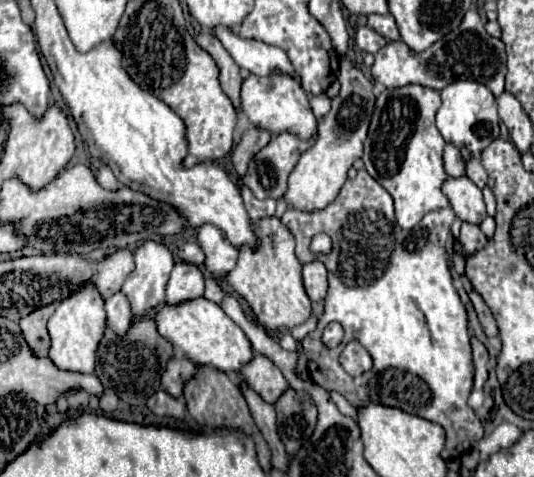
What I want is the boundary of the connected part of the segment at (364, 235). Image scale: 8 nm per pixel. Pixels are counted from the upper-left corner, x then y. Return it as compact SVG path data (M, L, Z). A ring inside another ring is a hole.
M359 170L353 180L347 180L337 198L329 206L325 206L325 210L305 214L303 210L287 208L281 218L281 222L293 232L297 240L295 254L299 262L305 264L311 260L321 260L329 270L327 308L319 318L317 328L303 338L303 350L313 382L317 382L325 390L335 390L343 394L353 406L359 406L363 402L379 402L441 424L443 430L447 432L447 442L441 452L443 460L461 458L475 442L483 438L483 426L479 418L467 406L467 398L473 388L473 362L471 362L471 344L467 330L467 310L457 290L451 284L451 272L445 252L445 242L449 238L453 218L455 218L453 208L447 206L425 214L419 226L411 230L399 228L395 224L393 198L365 170ZM319 232L327 234L333 242L333 250L329 254L313 254L309 248L311 238ZM333 320L343 324L345 338L337 348L327 348L321 340L321 334L325 326ZM351 340L359 340L373 358L373 368L363 376L349 376L339 364L339 354Z

